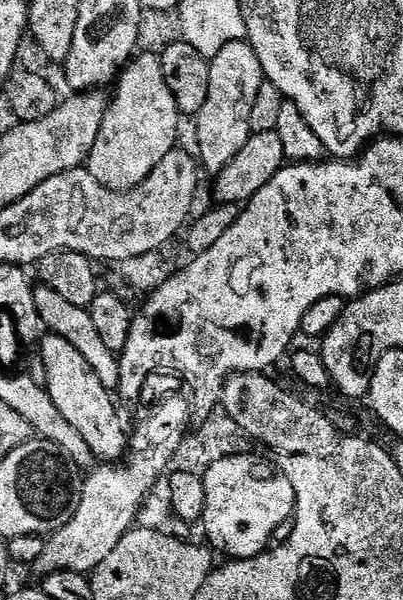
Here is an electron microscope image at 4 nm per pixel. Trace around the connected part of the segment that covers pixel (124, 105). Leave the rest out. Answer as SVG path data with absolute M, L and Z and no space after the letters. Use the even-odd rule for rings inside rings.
M126 89L112 93L108 112L100 127L100 135L92 147L88 158L90 174L110 189L123 191L131 188L132 183L139 185L148 179L150 170L179 144L176 116L176 99L172 96L161 97L150 93L147 97L133 97Z

